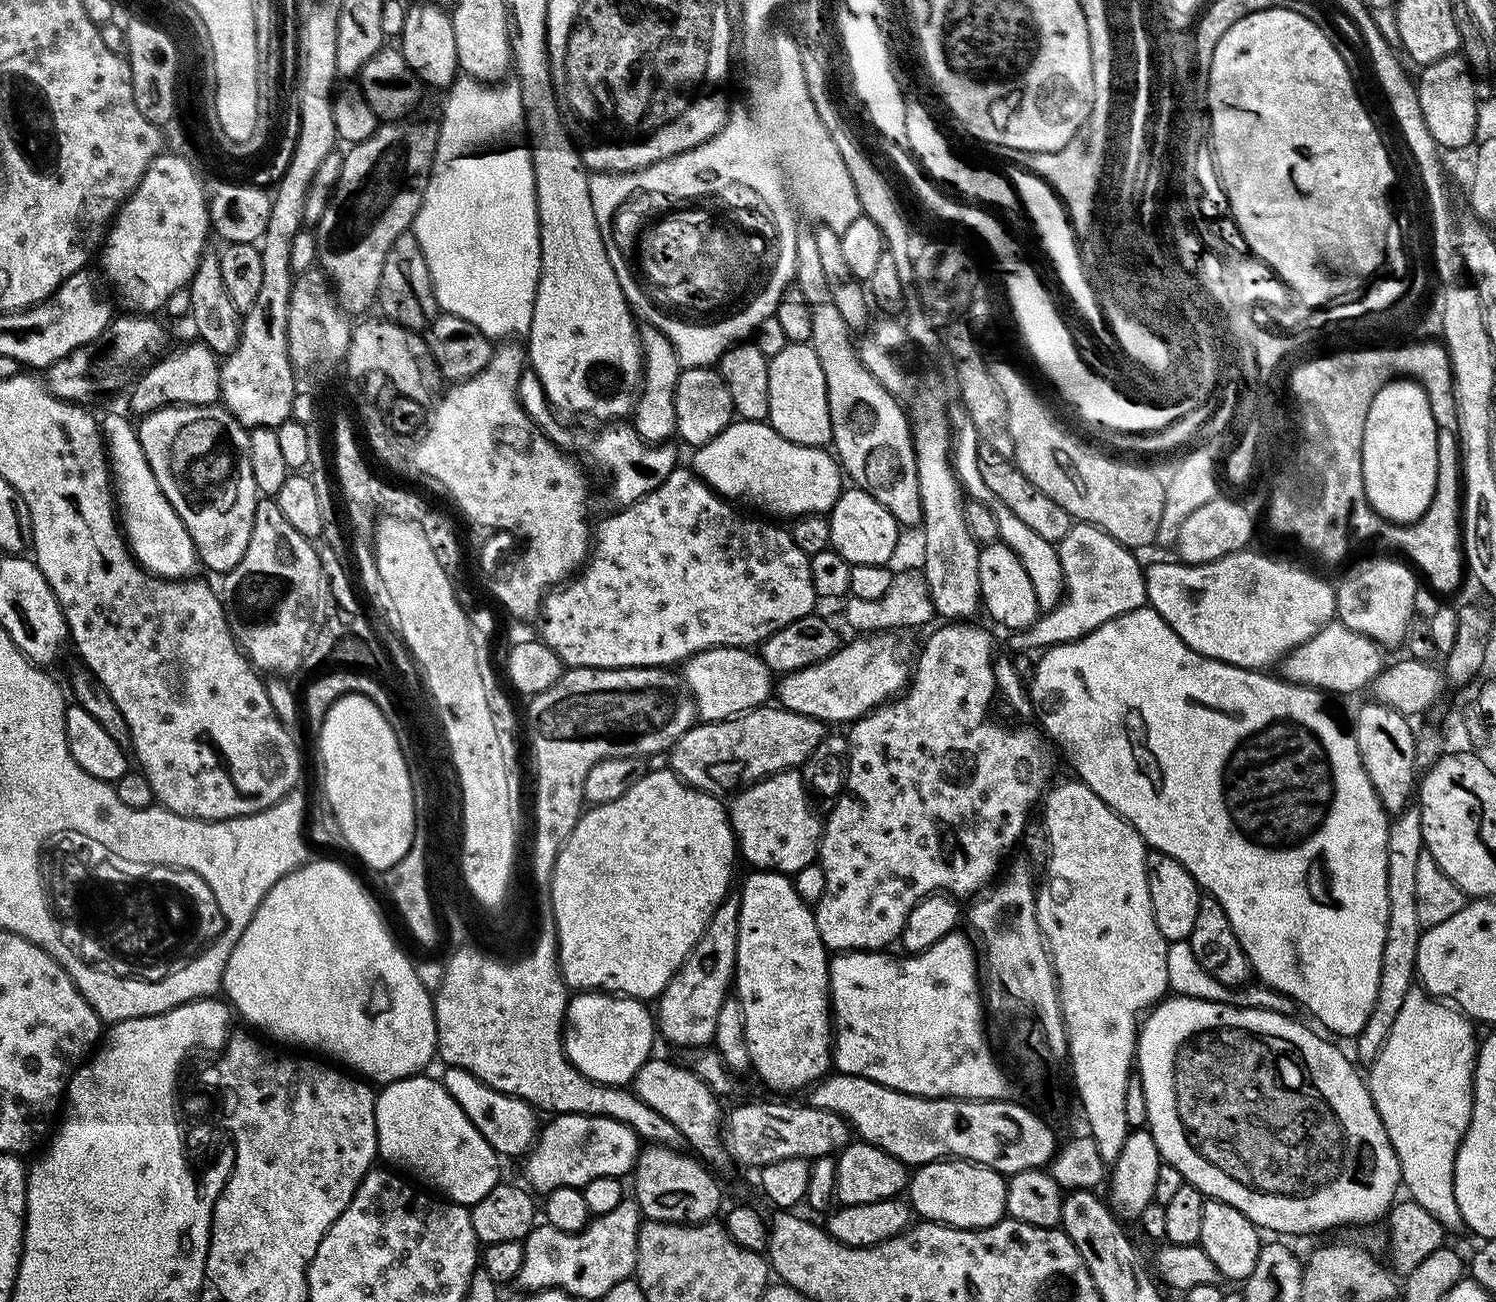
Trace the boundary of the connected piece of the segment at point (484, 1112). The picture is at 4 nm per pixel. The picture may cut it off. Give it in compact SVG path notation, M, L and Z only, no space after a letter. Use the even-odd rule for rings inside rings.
M445 1067L443 1071L442 1083L445 1090L462 1108L466 1118L473 1123L473 1126L477 1128L479 1134L482 1134L489 1146L501 1157L520 1155L523 1157L536 1143L538 1135L536 1116L538 1117L538 1112L532 1105L525 1100L519 1100L517 1096L511 1096L486 1086L478 1078L474 1078L474 1074L461 1068Z

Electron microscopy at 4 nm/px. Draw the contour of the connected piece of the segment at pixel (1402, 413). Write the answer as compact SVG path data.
M1397 378L1371 397L1362 438L1362 478L1370 506L1386 522L1414 524L1430 506L1438 478L1437 435L1428 395L1416 381Z

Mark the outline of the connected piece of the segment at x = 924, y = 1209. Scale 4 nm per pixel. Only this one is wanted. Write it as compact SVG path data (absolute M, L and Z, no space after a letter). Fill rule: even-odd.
M949 1158L919 1165L911 1173L906 1196L913 1213L925 1221L977 1229L989 1228L1005 1219L1007 1189L1005 1177L992 1168Z

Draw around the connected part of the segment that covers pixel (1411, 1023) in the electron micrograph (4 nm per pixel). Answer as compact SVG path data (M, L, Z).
M1414 986L1398 1009L1398 1019L1390 1029L1386 1046L1382 1046L1378 1058L1366 1072L1372 1101L1398 1158L1403 1191L1446 1230L1463 1225L1454 1197L1454 1162L1472 1117L1472 1079L1476 1076L1477 1051L1473 1021L1451 1003L1429 996L1423 987Z

